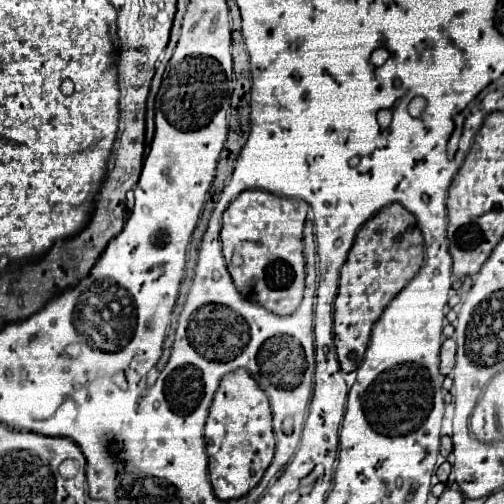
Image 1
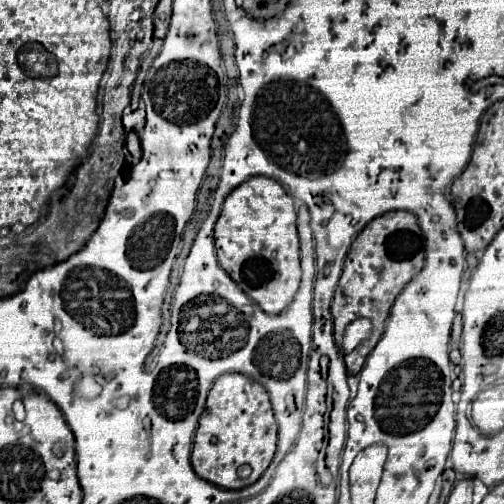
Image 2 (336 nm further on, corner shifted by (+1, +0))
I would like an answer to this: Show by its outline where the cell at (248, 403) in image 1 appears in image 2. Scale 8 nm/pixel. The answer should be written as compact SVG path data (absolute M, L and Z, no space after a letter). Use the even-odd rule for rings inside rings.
M223 374L215 380L205 412L201 414L199 428L195 434L195 446L191 454L191 464L197 476L203 480L227 488L239 490L253 484L271 464L277 446L277 424L273 418L271 402L267 390L243 376L243 374ZM241 464L249 464L253 468L251 476L241 480L237 476L237 468Z

